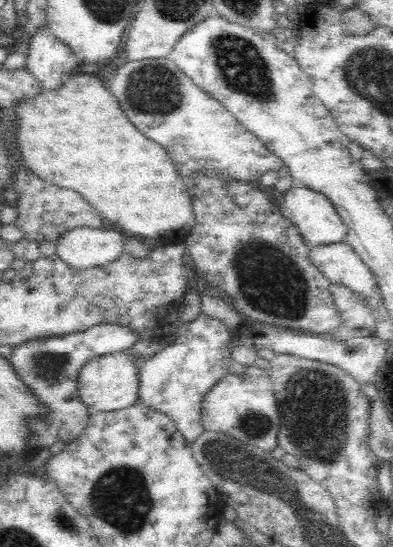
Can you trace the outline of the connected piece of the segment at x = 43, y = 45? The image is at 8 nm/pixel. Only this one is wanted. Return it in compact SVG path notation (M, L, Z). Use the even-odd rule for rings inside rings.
M47 23L31 35L25 68L39 81L41 88L56 89L62 85L77 63L72 50L54 37Z

